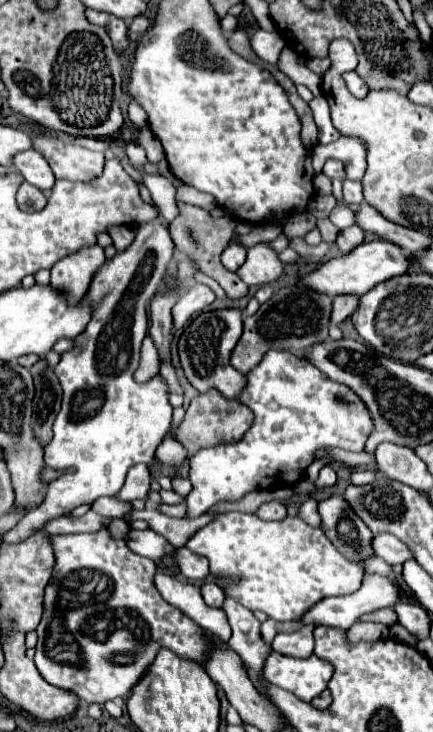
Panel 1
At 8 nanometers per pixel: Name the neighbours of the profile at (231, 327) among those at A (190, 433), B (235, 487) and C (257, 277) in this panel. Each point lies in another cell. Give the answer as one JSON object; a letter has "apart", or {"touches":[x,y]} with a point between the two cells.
{"A":{"touches":[220,392]},"B":{"touches":[245,385]},"C":"apart"}

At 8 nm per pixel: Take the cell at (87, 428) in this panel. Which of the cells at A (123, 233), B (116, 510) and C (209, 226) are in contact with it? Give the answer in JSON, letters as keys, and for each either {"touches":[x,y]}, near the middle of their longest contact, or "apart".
{"A":{"touches":[132,242]},"B":{"touches":[102,496]},"C":{"touches":[171,239]}}

